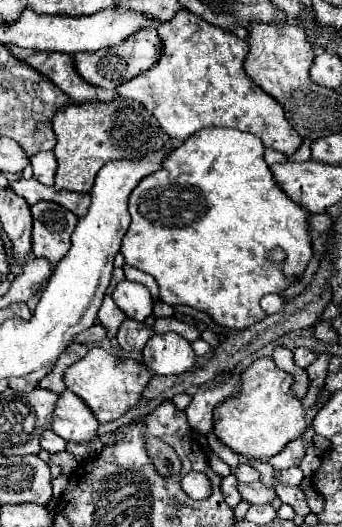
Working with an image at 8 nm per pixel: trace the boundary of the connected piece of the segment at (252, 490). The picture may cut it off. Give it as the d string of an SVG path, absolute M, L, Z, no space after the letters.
M255 482L255 484L239 484L237 488L239 488L243 500L247 500L249 504L271 504L277 498L275 490L273 488L267 488L261 482Z

